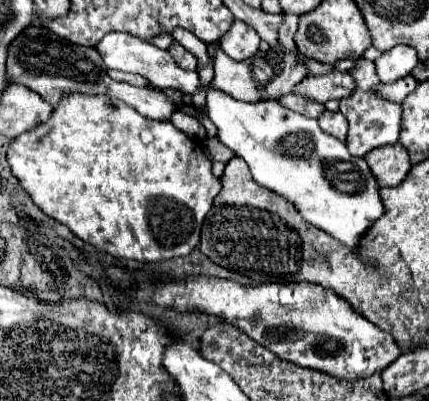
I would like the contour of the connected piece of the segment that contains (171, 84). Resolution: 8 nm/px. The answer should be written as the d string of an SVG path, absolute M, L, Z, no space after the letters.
M111 32L107 34L97 46L95 46L105 62L107 68L117 68L123 72L135 72L141 74L143 78L149 80L149 84L157 86L157 88L177 88L185 94L195 94L195 90L199 90L199 76L191 70L183 70L175 64L175 60L169 56L167 50L159 50L131 34L119 34L119 32Z

